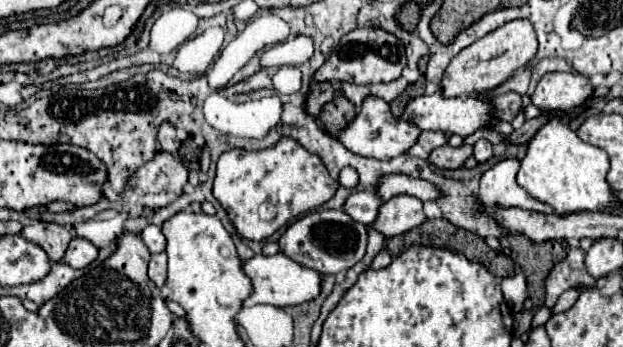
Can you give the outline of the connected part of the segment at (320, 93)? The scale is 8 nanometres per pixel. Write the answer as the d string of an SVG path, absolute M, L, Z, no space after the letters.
M317 82L317 84L313 84L313 88L309 92L309 100L307 100L307 112L311 116L319 116L321 114L321 108L329 100L333 100L335 92L337 90L335 90L335 86L331 82Z

